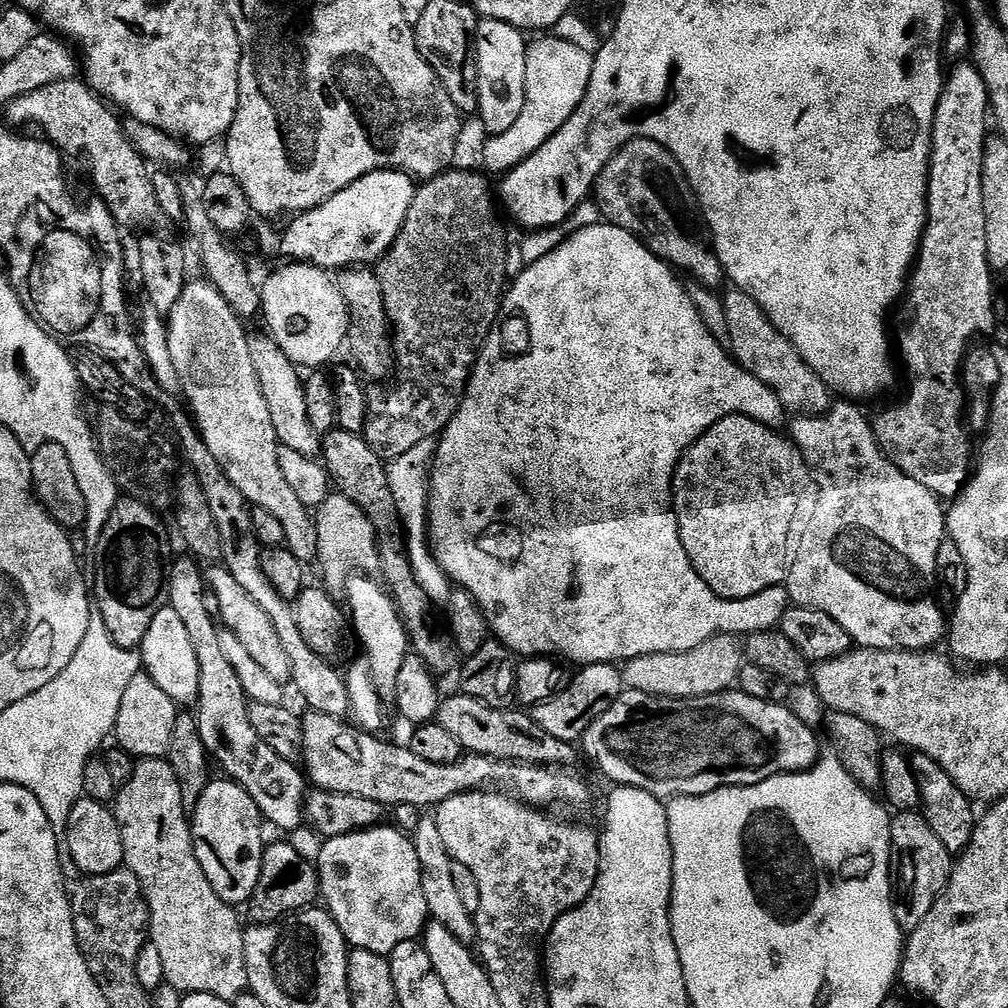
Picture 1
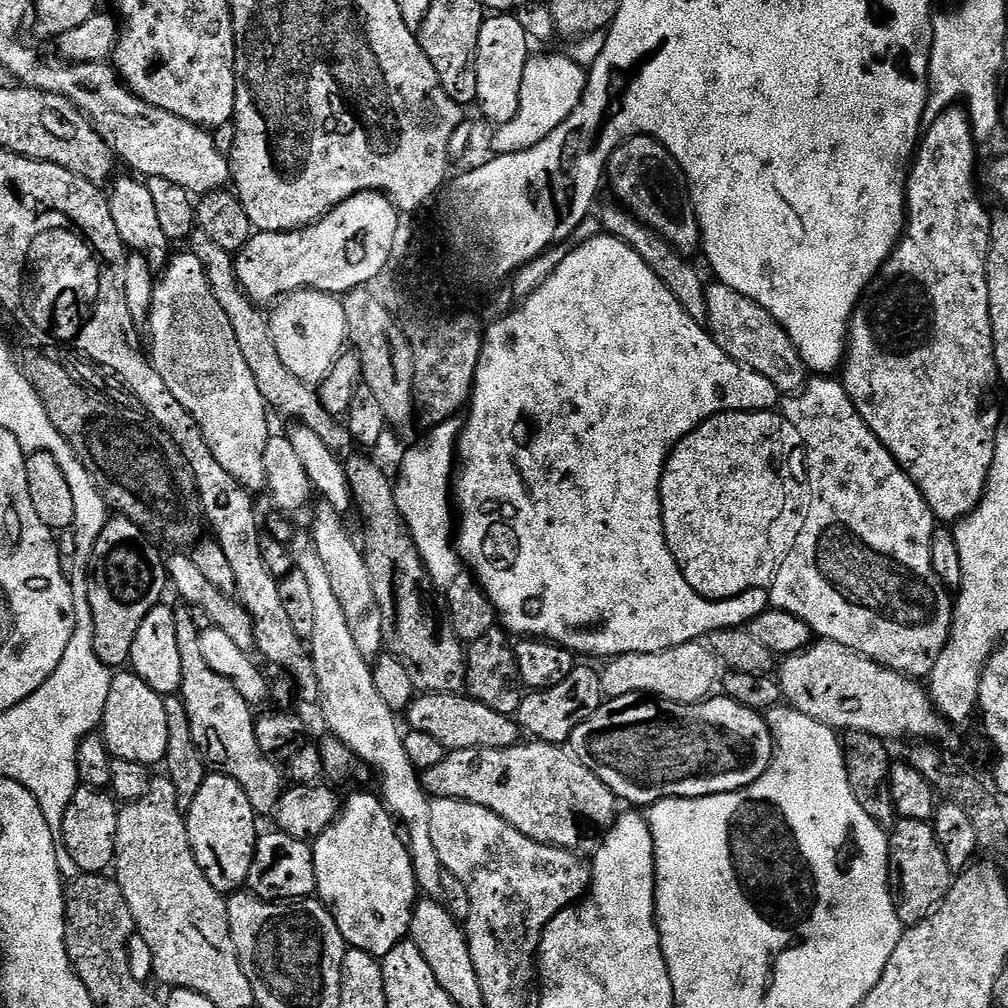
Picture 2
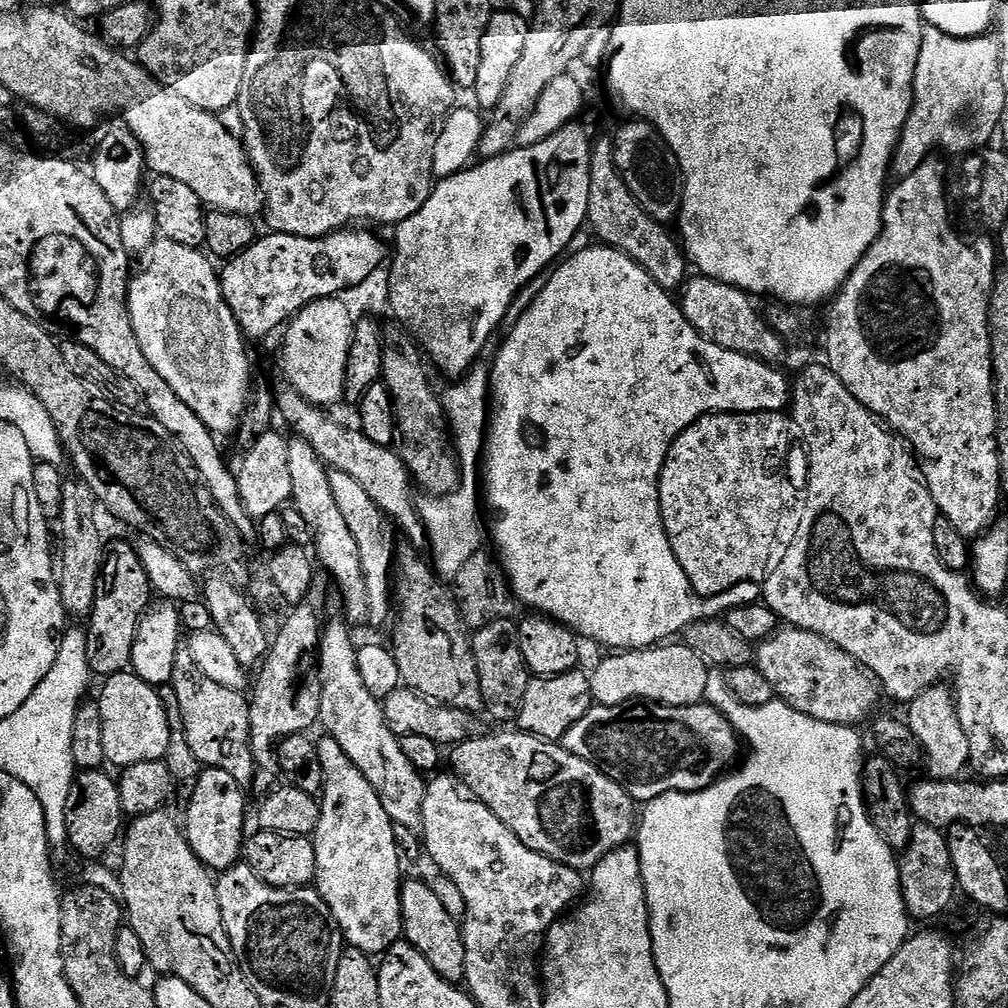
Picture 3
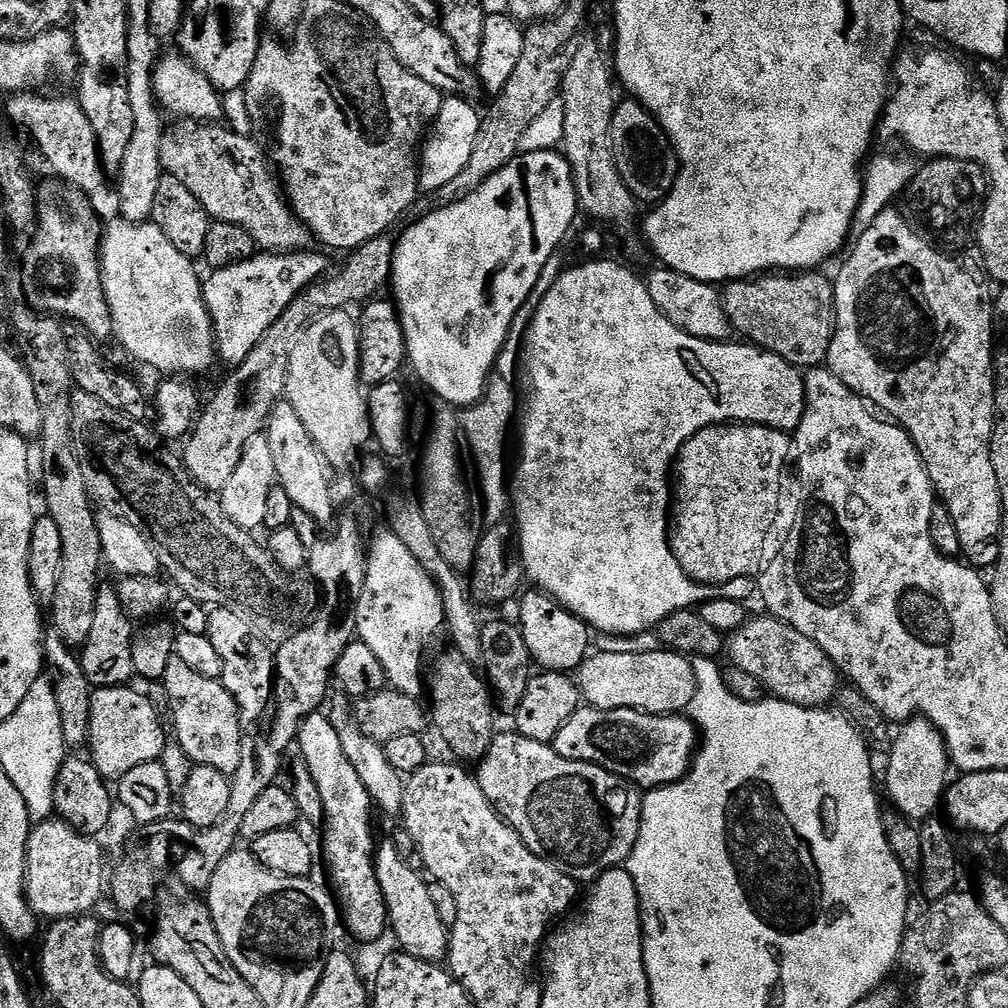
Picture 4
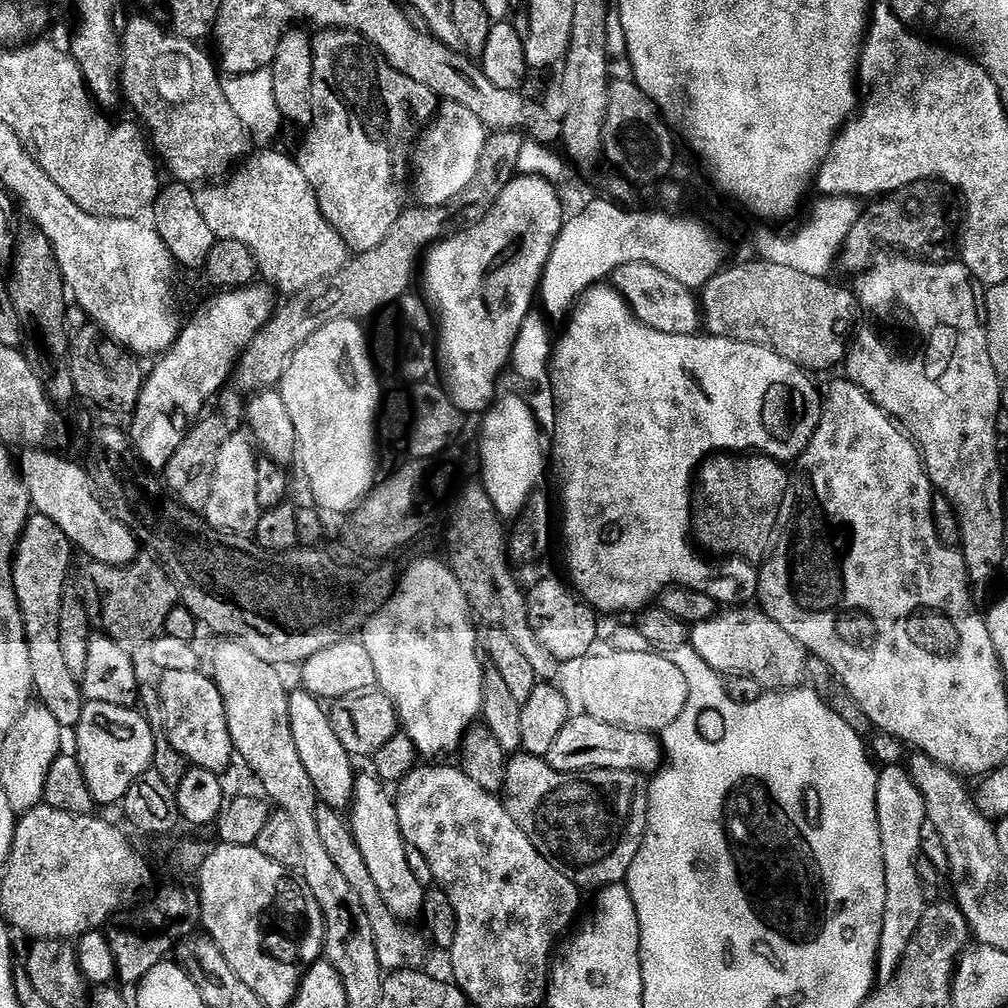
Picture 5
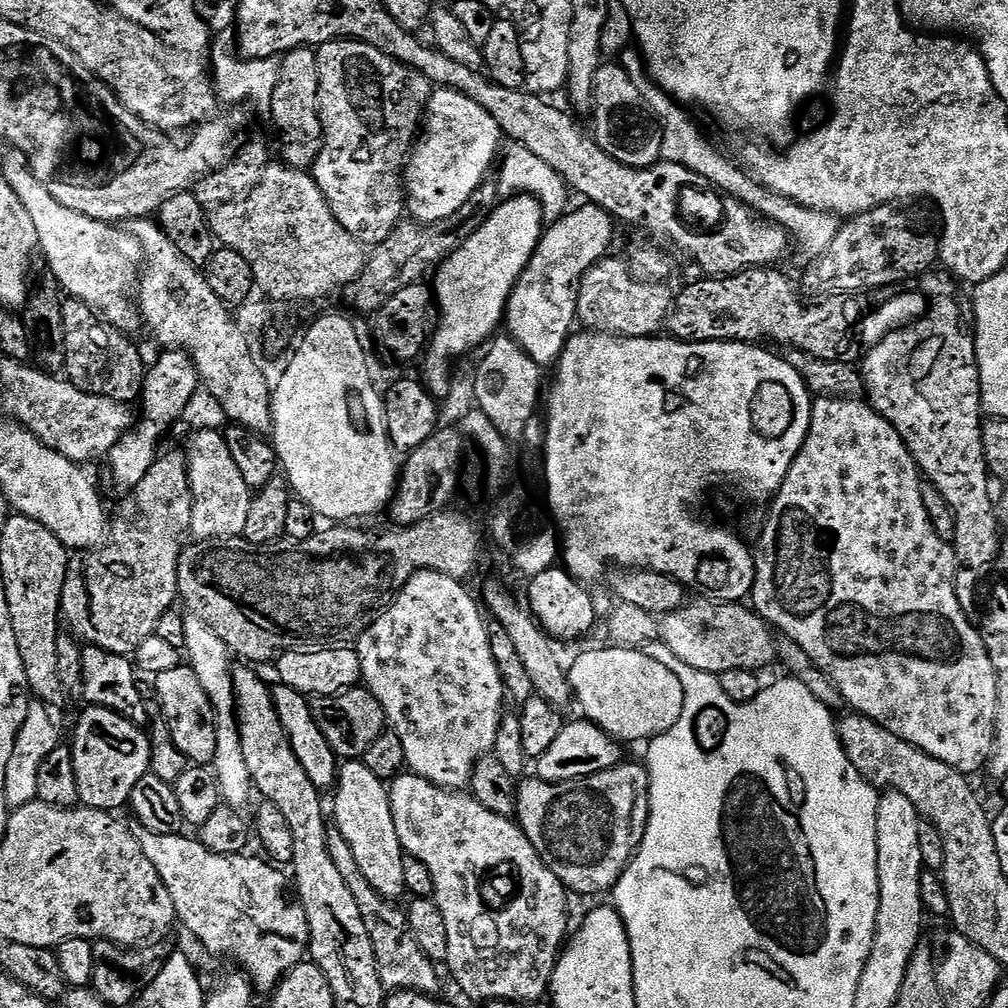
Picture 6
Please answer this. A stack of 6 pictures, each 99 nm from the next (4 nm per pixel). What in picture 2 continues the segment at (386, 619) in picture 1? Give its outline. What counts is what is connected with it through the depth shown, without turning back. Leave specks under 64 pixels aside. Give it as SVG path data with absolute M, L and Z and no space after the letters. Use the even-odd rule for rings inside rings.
M317 503L316 513L312 516L310 535L318 550L322 563L326 565L326 574L334 589L338 602L342 602L342 610L346 613L346 626L350 626L350 635L358 646L358 651L369 662L385 651L382 634L382 610L378 610L378 598L374 598L374 585L370 582L370 570L366 570L366 558L361 545L352 541L348 528L344 525L345 517L334 506Z

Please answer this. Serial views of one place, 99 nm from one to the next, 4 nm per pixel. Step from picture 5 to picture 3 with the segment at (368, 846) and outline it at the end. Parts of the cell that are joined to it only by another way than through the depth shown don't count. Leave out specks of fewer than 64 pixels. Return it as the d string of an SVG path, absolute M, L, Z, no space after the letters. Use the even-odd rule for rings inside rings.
M405 879L400 897L404 919L403 939L411 943L430 962L430 966L434 966L441 978L453 982L463 981L466 974L466 946L461 921L450 918L450 913L442 906L438 894L434 894L431 883Z

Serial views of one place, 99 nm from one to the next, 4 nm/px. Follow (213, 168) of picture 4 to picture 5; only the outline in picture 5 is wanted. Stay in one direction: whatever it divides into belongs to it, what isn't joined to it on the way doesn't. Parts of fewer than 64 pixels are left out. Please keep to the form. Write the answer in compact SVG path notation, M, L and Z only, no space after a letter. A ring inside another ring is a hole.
M260 150L255 153L257 156L249 155L223 181L225 184L221 188L201 187L196 192L196 201L198 210L202 210L202 218L206 218L217 240L233 240L242 242L242 246L250 246L256 256L259 275L265 276L269 285L277 284L284 294L291 294L306 290L306 286L314 286L314 282L330 279L342 265L348 263L350 253L339 234L321 215L316 195L295 159L284 152L276 151Z

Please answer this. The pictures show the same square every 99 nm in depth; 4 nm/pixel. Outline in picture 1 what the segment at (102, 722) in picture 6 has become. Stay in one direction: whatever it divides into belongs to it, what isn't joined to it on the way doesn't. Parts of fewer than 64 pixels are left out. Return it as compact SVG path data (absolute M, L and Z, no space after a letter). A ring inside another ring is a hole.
M147 674L130 678L126 692L122 694L122 704L118 706L118 716L114 729L115 743L133 758L145 756L148 762L156 762L167 757L170 738L174 738L174 722L178 705Z

